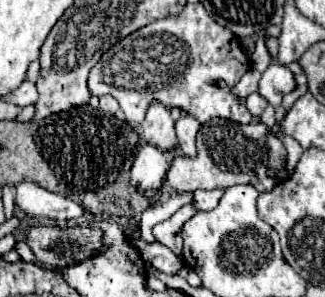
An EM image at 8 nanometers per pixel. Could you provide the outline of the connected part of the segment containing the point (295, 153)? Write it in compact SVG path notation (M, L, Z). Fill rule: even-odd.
M282 133L280 139L282 139L282 143L284 143L286 151L288 151L288 173L294 173L294 167L296 167L296 163L298 163L298 159L300 159L304 149L294 139L290 139L290 135Z

